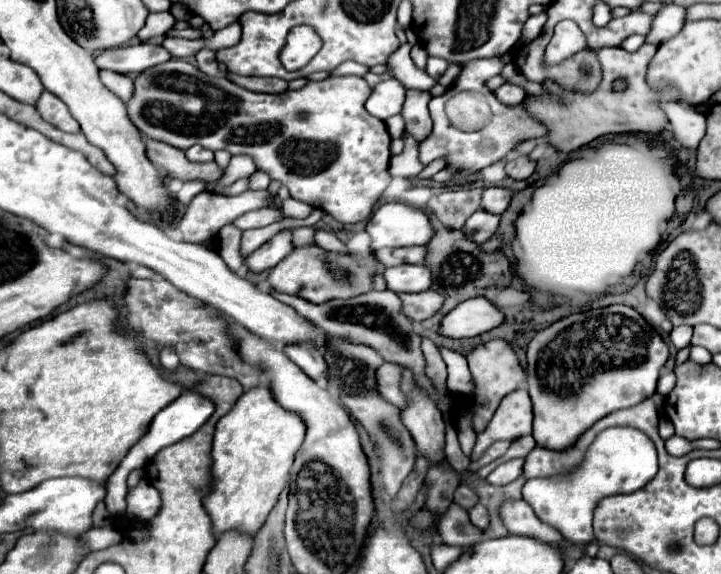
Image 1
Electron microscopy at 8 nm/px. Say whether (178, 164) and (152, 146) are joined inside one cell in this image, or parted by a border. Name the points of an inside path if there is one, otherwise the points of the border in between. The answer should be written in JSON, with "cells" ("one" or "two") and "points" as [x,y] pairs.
{"cells":"one","points":[[166,152]]}

